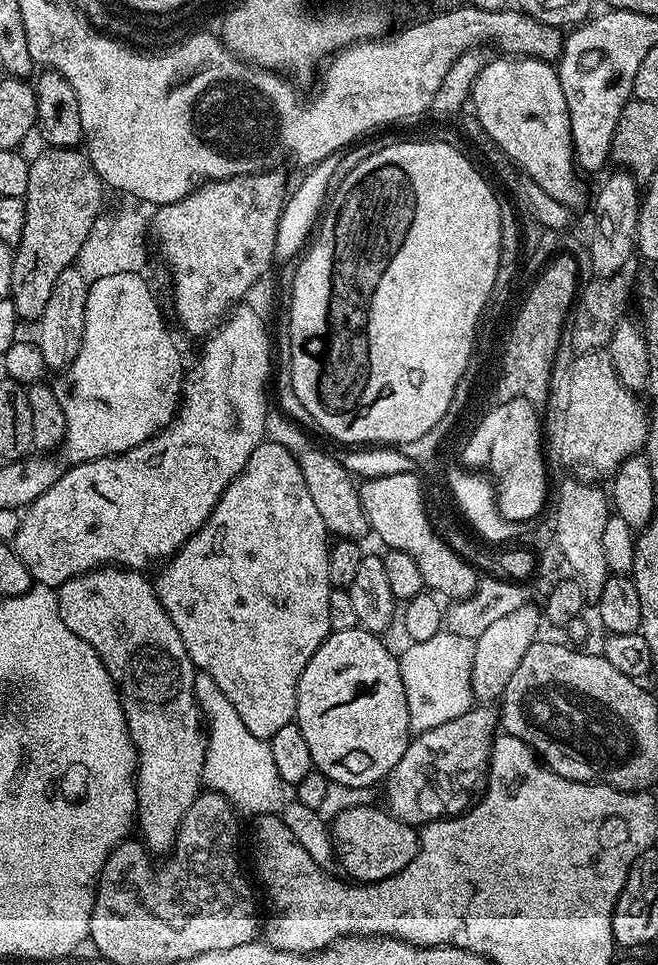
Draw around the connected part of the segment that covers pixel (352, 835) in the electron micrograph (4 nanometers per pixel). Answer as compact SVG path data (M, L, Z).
M372 804L356 805L331 817L334 860L337 865L340 863L344 867L343 875L349 881L377 884L379 880L390 878L410 866L420 849L420 833L413 825L404 824L383 807L376 807Z

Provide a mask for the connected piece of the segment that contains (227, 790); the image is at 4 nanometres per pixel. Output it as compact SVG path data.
M201 671L196 674L196 702L206 717L203 787L225 796L237 813L244 815L245 812L249 818L269 815L273 811L274 769L268 741L254 738L254 734L246 730L246 722L238 718L238 710L234 710L230 698L214 686L214 678Z

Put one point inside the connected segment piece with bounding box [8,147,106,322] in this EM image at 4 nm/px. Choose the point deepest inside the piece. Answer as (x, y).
(62, 201)

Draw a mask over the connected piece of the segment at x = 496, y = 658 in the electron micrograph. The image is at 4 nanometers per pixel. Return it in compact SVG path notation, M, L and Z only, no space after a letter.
M526 602L518 606L511 614L505 614L498 618L493 624L475 640L474 666L472 667L472 694L480 702L496 702L503 697L506 690L506 682L518 670L522 663L522 657L530 646L538 639L540 624L542 625L542 612L532 602Z

